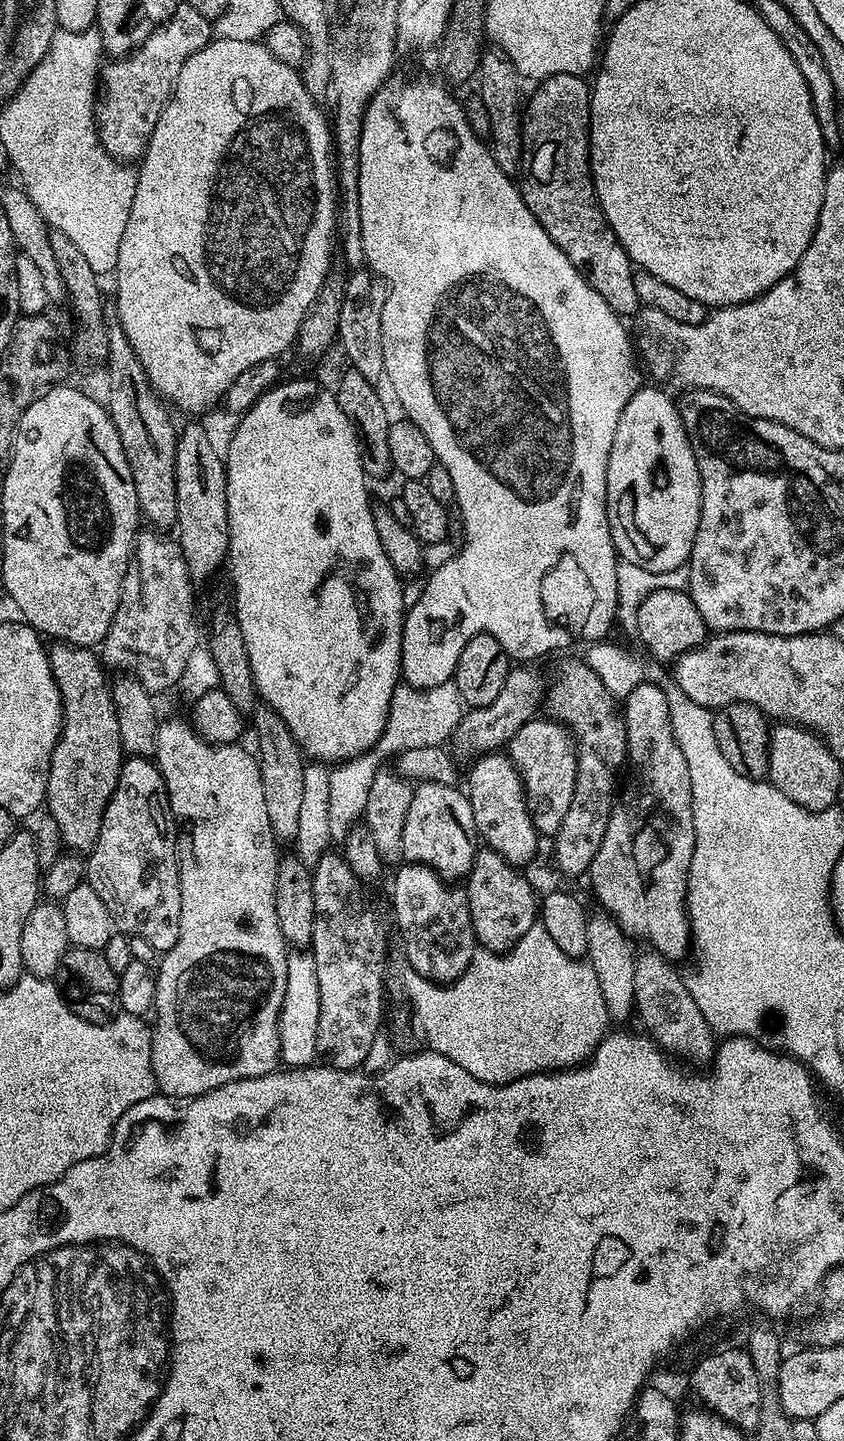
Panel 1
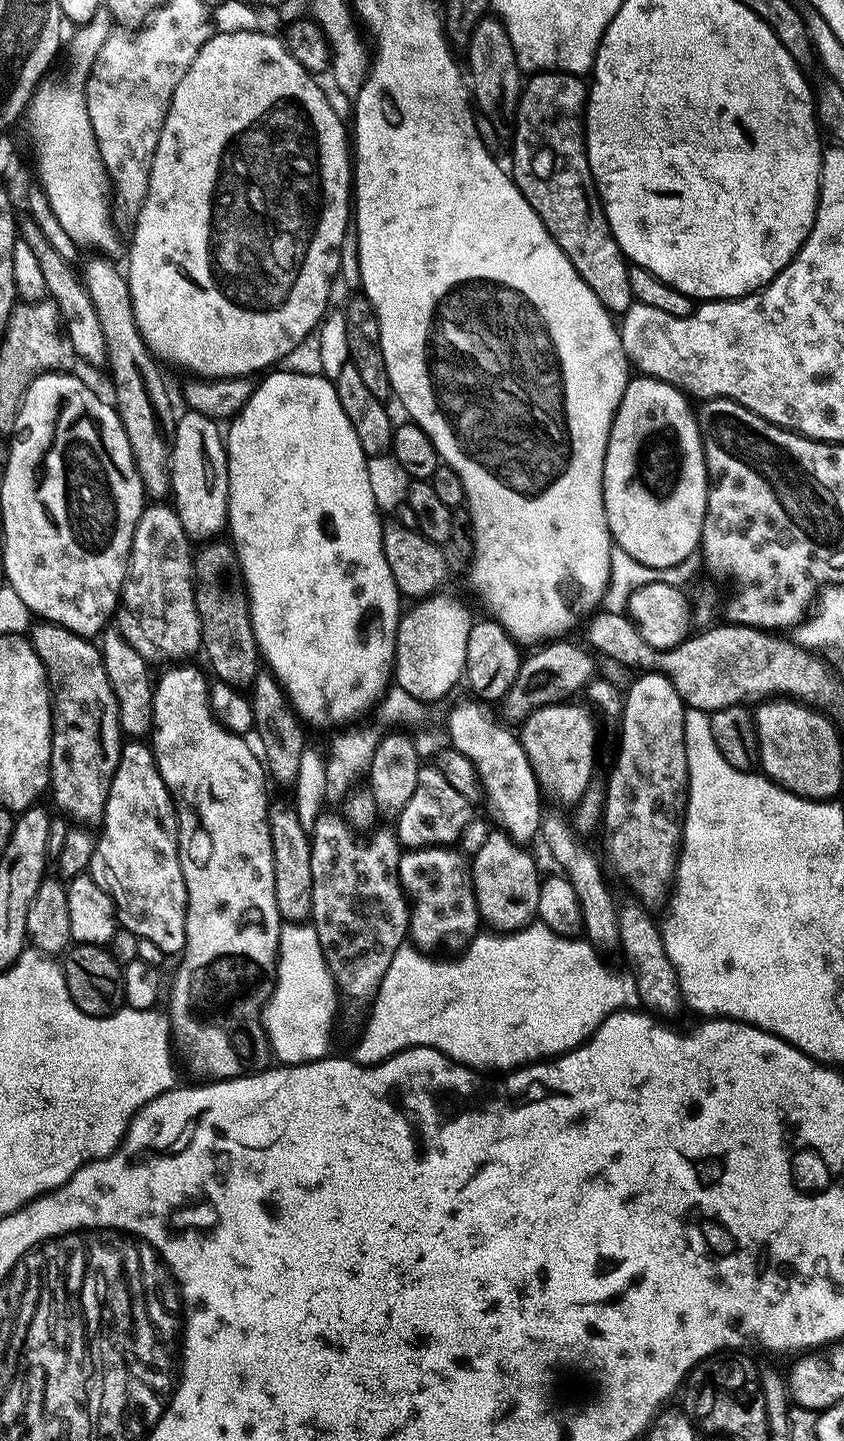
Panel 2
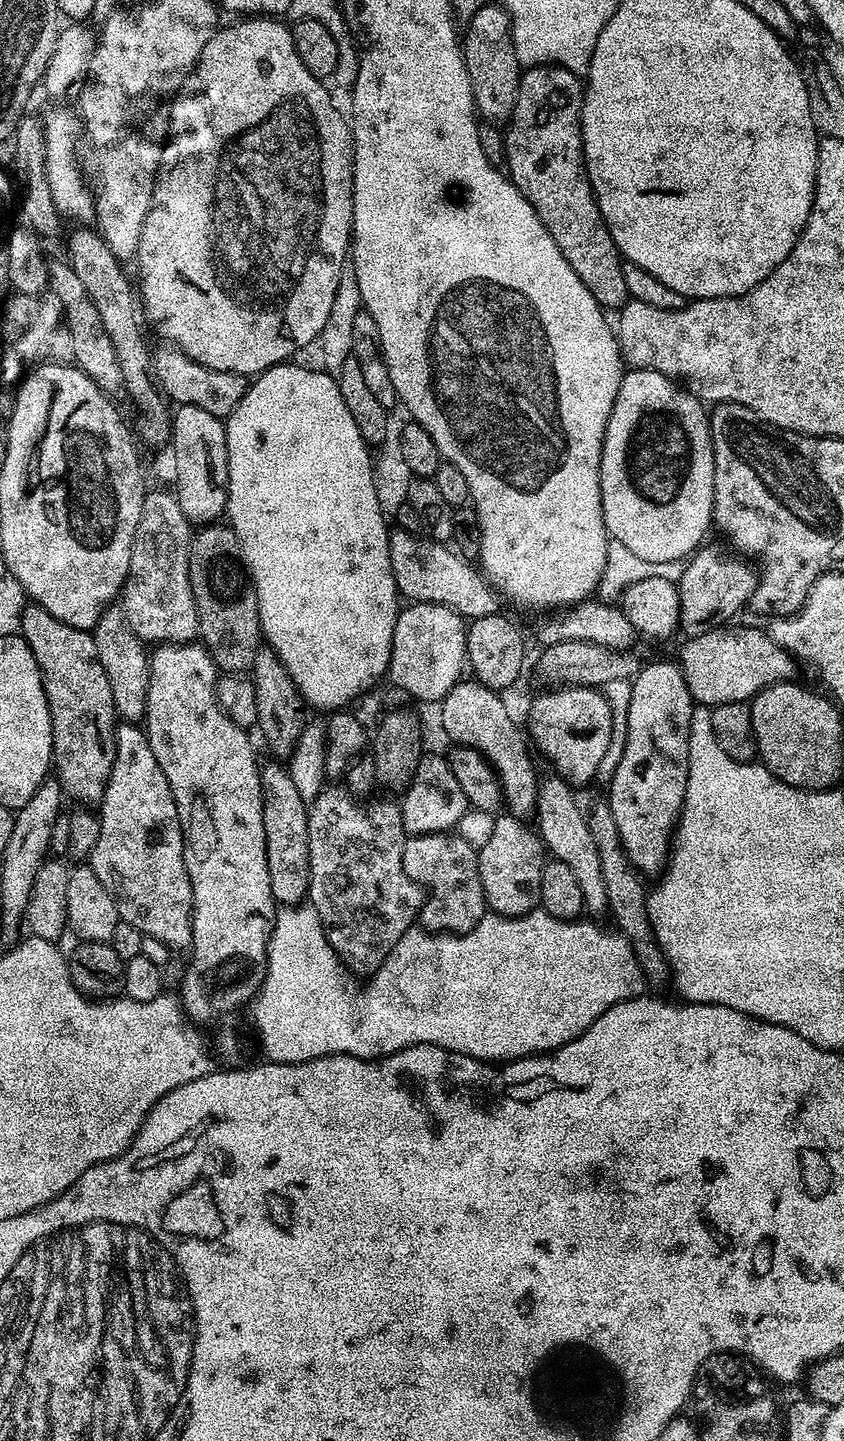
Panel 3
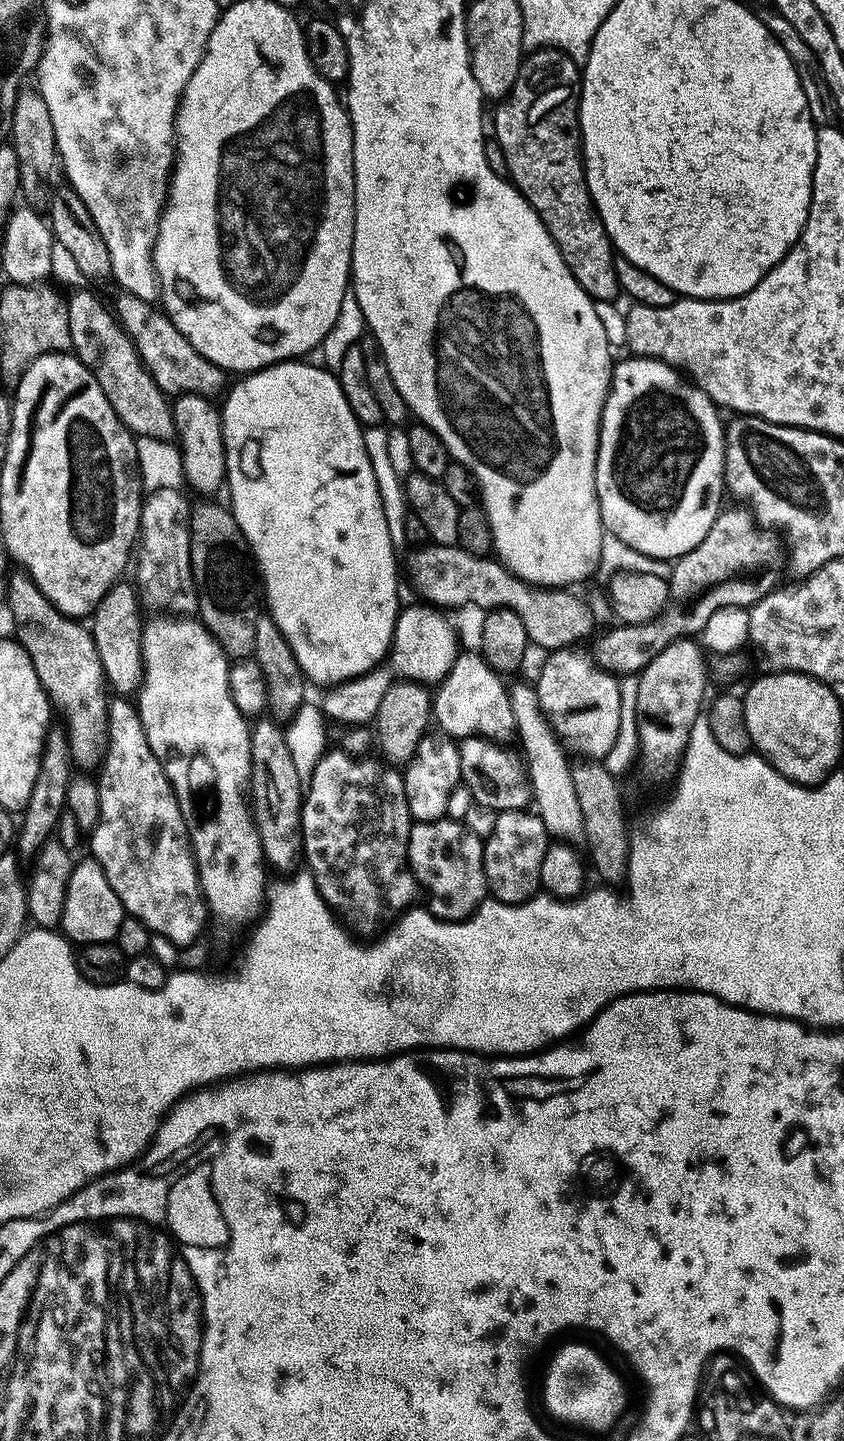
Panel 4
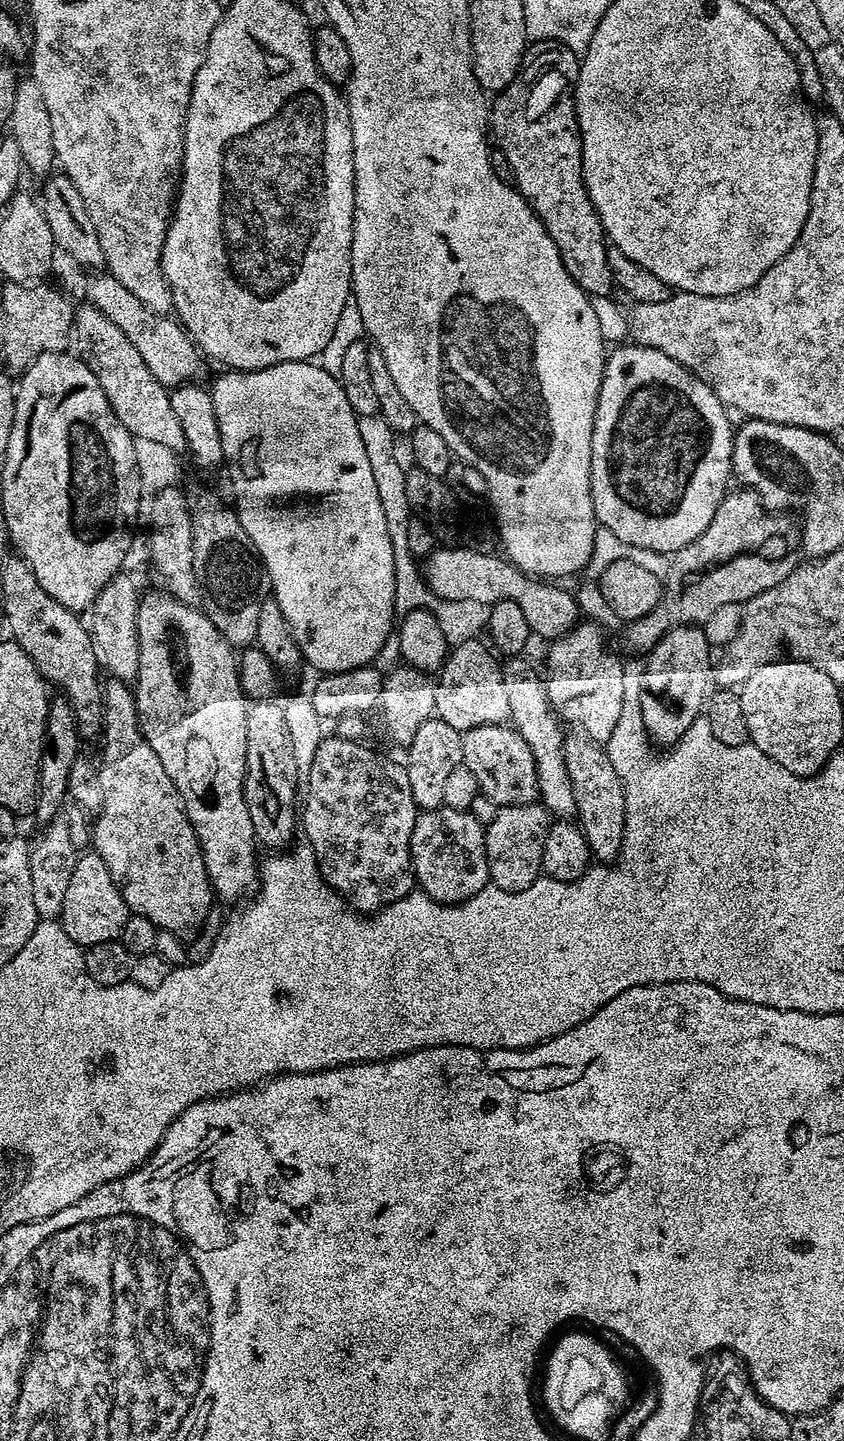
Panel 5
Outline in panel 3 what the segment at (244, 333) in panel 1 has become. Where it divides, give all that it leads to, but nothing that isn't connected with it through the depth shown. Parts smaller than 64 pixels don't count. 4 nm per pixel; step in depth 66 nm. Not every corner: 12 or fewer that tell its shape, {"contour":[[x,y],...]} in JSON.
{"contour":[[292,29],[171,101],[142,316],[214,372],[320,335],[350,128]]}

